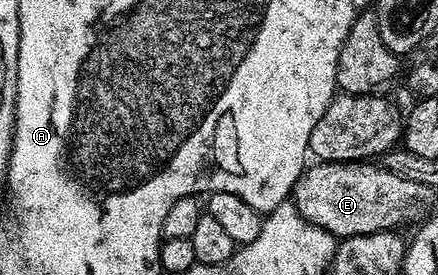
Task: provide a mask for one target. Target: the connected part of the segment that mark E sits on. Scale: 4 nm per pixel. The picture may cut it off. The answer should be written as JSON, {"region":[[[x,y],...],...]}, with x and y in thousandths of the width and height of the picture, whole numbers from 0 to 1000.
{"region":[[[728,585],[712,600],[696,615],[674,676],[667,680],[664,731],[674,735],[687,793],[753,844],[772,873],[902,833],[904,818],[943,778],[959,705],[963,705],[963,684],[945,669],[943,658],[918,655],[904,629],[890,629],[874,604],[849,589]]]}

